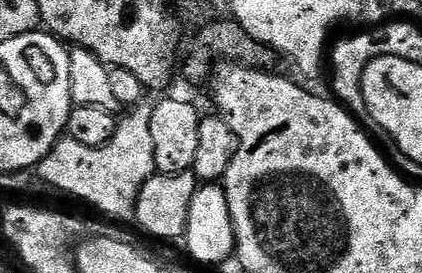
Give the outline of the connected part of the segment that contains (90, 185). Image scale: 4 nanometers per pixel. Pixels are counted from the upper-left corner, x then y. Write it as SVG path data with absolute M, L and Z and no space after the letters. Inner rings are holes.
M135 107L130 113L131 117L119 121L113 139L101 147L85 147L85 143L77 143L68 136L56 141L37 166L39 178L60 194L68 193L107 217L130 218L141 187L157 172L153 134L149 132L150 112L146 108Z

